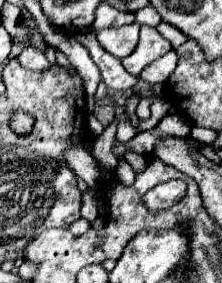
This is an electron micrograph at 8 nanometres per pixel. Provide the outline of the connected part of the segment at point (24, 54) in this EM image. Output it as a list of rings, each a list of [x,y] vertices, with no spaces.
[[[31,43],[21,51],[21,55],[17,59],[25,69],[31,69],[31,71],[47,71],[51,67],[51,63],[45,59],[45,55]]]

